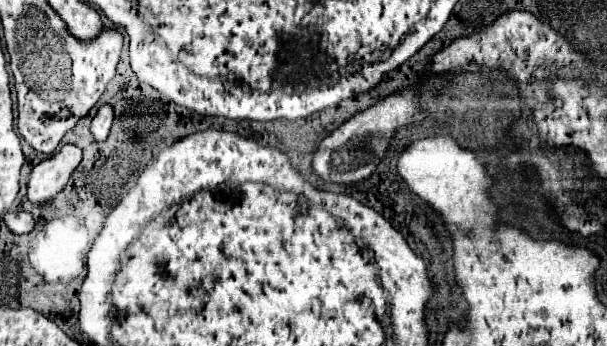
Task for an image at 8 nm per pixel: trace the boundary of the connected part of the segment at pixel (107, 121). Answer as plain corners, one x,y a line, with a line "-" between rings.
100,106
96,116
92,118
92,124
90,124
90,132
94,136
96,142
102,142
108,138
108,132
110,132
110,126
112,126
112,120
114,120
114,110
112,106

